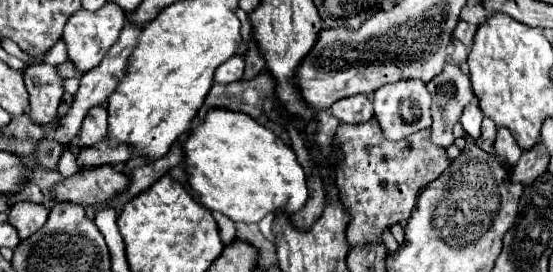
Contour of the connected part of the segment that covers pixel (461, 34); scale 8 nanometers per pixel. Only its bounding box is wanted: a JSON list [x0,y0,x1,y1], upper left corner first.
[454,21,476,47]

